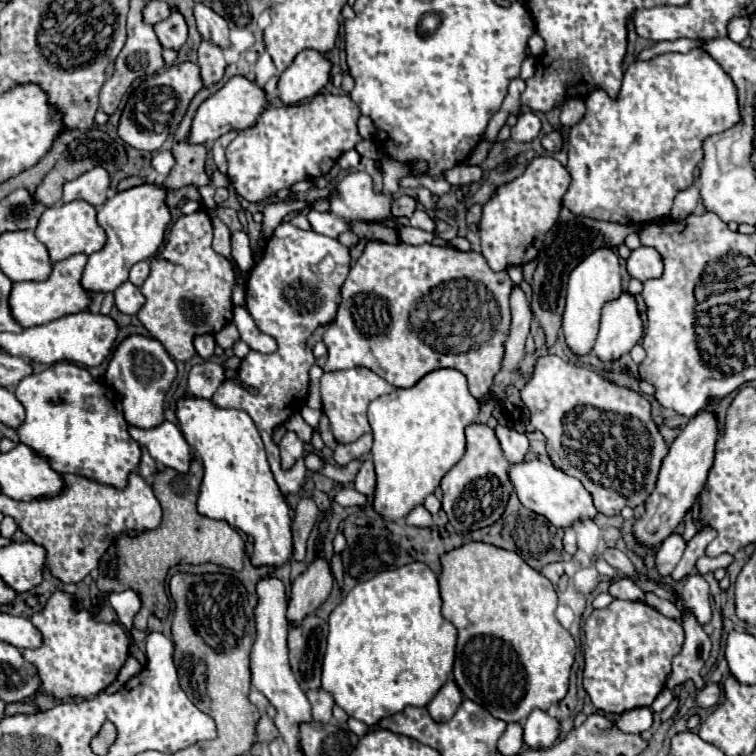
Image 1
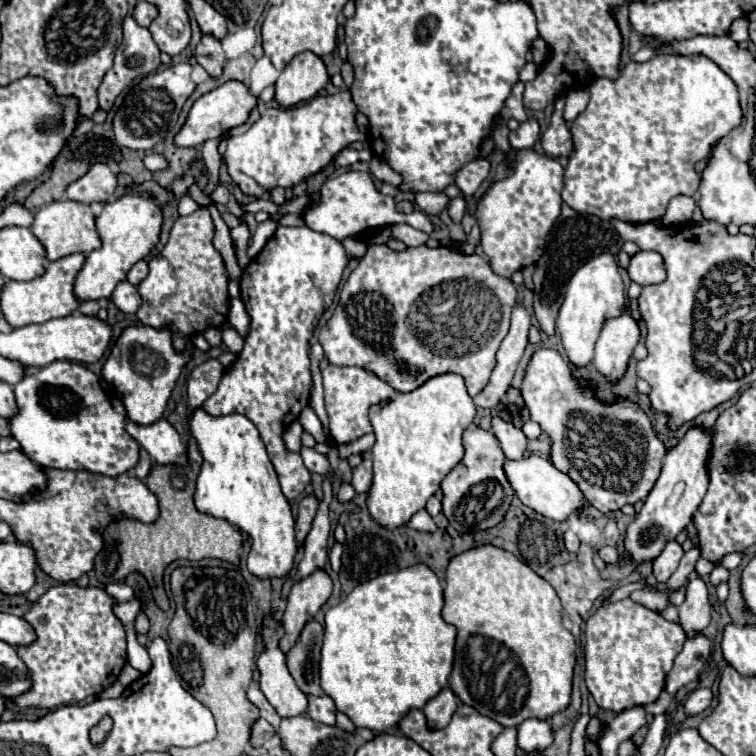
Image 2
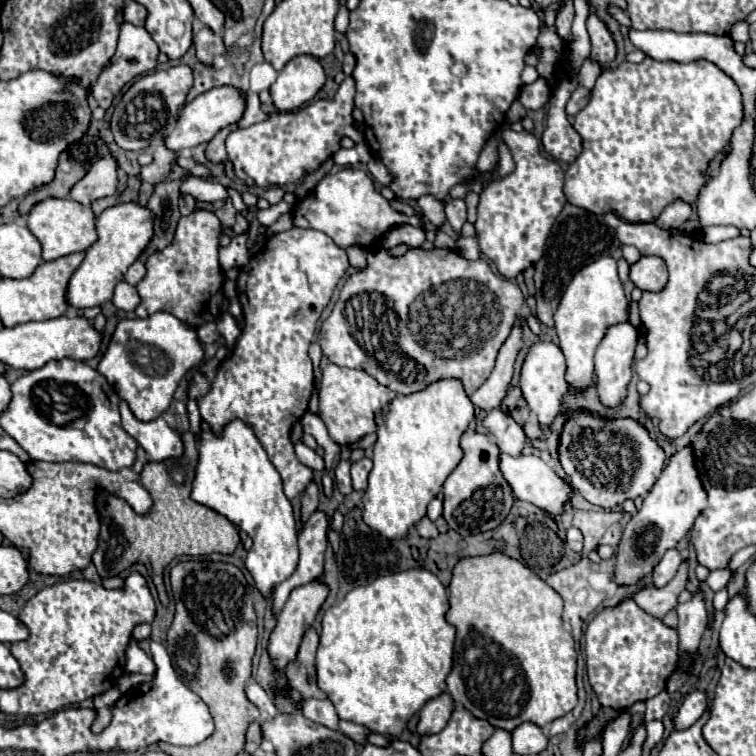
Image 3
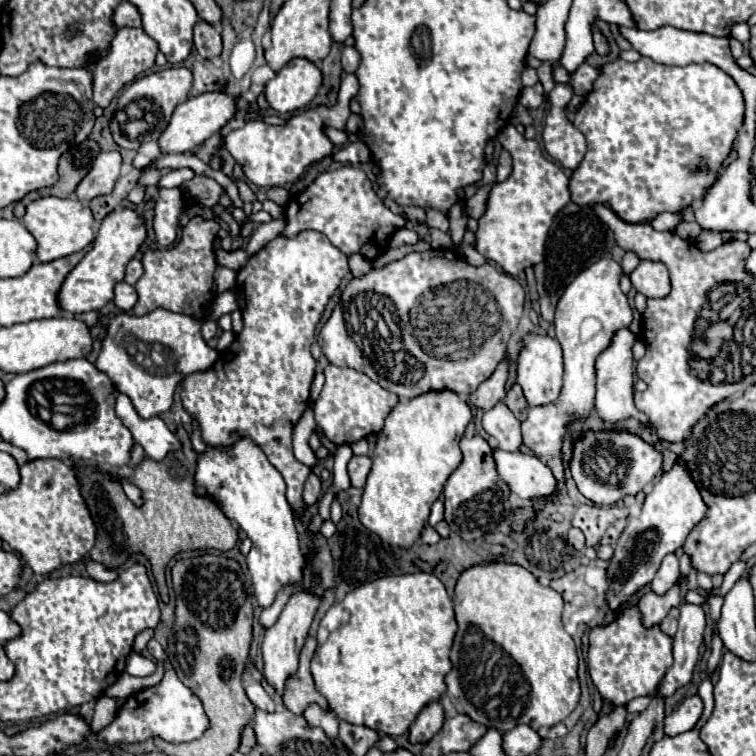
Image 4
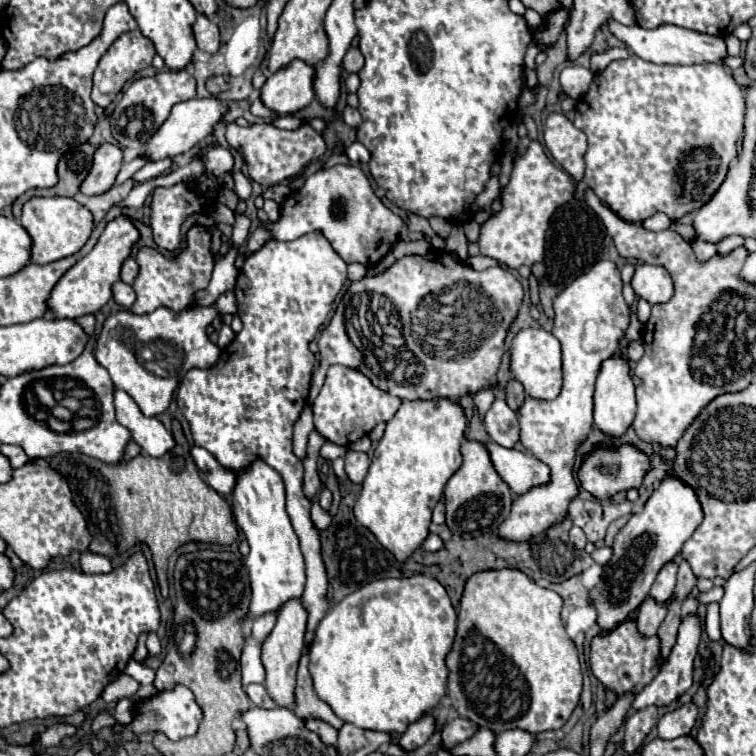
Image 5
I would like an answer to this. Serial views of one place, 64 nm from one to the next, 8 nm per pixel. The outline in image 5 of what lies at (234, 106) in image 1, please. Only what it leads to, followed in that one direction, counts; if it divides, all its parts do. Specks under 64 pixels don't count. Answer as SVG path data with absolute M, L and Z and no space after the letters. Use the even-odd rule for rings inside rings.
M192 98L192 100L176 104L172 108L168 120L144 144L142 156L148 160L164 160L164 158L174 158L178 154L188 152L190 148L200 144L212 132L212 128L220 122L224 112L226 112L226 106L220 104L218 100L212 100L212 98Z

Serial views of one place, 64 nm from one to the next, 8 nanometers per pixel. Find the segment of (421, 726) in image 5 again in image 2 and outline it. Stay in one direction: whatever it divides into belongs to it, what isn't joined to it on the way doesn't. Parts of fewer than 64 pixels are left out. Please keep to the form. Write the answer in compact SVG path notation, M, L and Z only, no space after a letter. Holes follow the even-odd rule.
M444 688L438 696L428 700L428 704L422 708L428 728L432 730L444 728L450 722L452 714L456 712L456 706L458 706L458 698L450 688Z

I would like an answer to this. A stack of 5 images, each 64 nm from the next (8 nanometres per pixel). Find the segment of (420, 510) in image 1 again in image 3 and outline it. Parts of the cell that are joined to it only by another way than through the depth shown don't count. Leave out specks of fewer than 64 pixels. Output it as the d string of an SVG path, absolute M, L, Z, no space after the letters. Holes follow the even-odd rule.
M422 518L422 520L416 524L416 530L418 530L418 534L420 534L422 538L436 538L436 536L438 536L436 526L434 526L428 518Z

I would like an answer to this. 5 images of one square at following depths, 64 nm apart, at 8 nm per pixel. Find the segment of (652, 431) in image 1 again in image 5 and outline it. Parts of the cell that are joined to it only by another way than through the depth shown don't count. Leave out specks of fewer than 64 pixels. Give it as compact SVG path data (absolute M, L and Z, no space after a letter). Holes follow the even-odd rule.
M544 328L518 330L510 344L510 372L526 388L526 394L538 400L554 400L560 394L562 382L562 360L560 342ZM622 444L618 448L596 450L590 458L584 460L584 464L578 472L578 478L580 478L580 486L584 490L588 490L592 496L604 500L604 498L614 496L616 492L630 490L630 488L640 488L642 478L648 472L648 468L650 468L650 458L646 454L642 454L632 444Z

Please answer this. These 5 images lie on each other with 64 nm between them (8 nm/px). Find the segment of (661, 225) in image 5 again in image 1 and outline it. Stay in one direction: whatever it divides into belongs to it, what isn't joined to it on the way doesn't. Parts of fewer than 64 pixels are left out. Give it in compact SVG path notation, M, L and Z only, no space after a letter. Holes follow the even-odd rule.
M692 186L688 190L682 190L672 204L670 220L684 220L684 216L690 216L694 212L698 200L700 200L700 194L698 194L696 186Z

